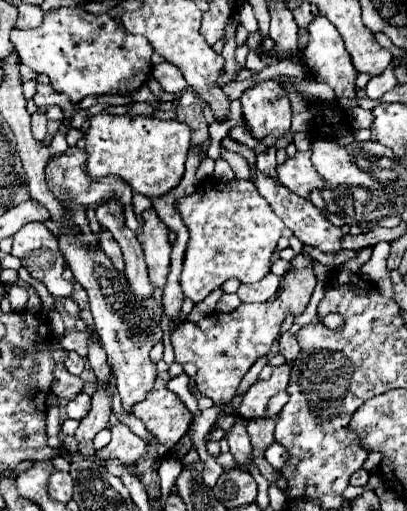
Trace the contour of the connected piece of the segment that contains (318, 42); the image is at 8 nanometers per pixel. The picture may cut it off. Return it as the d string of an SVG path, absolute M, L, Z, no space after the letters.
M317 16L309 26L309 44L303 52L305 56L305 64L311 72L311 76L317 80L317 82L325 82L329 84L333 90L335 90L335 96L337 98L357 98L355 94L355 78L357 78L357 70L351 62L351 56L349 52L345 50L343 46L343 38L341 34L337 32L337 28L325 18L325 16Z

